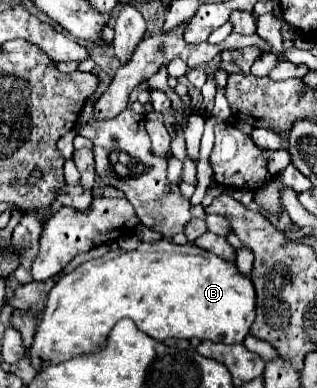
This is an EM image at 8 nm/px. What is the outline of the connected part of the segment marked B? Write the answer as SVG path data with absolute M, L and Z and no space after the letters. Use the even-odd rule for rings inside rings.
M166 238L152 243L141 242L132 252L118 248L106 252L96 260L84 262L56 282L56 286L48 292L48 302L36 328L34 344L30 350L30 364L40 372L46 364L60 364L76 354L88 354L90 350L96 350L106 342L112 326L122 318L134 320L138 330L152 336L154 340L198 338L234 344L242 342L248 334L256 316L254 310L256 292L252 280L242 276L236 264L226 262L190 243L177 245Z

